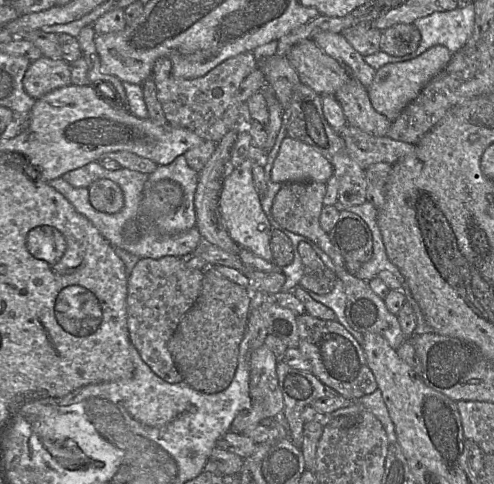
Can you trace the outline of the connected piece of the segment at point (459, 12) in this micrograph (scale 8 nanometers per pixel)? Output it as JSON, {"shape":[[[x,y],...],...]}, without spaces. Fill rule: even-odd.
{"shape":[[[473,3],[461,4],[453,10],[433,12],[413,22],[421,33],[421,41],[416,51],[404,56],[392,56],[386,52],[378,51],[364,56],[364,59],[372,68],[378,70],[388,63],[416,58],[434,45],[446,46],[450,52],[454,53],[470,38],[474,21]]]}

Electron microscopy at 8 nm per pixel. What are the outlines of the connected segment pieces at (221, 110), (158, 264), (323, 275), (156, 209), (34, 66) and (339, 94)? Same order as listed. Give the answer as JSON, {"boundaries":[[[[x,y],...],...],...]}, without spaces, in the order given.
{"boundaries":[[[[245,52],[225,60],[203,77],[179,79],[172,75],[171,61],[160,57],[153,65],[151,76],[168,124],[188,129],[203,140],[218,143],[231,129],[243,125],[237,91],[242,81],[256,68],[258,62],[253,53]]],[[[181,257],[141,258],[128,278],[127,325],[132,345],[149,368],[167,383],[182,380],[167,344],[184,314],[198,298],[204,270],[186,266]]],[[[301,242],[298,250],[302,259],[304,274],[299,282],[305,290],[320,295],[329,294],[337,276],[329,269],[308,242]]],[[[183,155],[178,156],[168,165],[158,165],[156,170],[148,175],[144,185],[143,195],[138,207],[135,224],[139,238],[145,230],[160,230],[167,234],[178,234],[196,227],[196,210],[194,204],[195,191],[199,182],[199,172],[189,167]]],[[[45,56],[30,63],[23,77],[25,92],[34,100],[71,84],[70,64]]],[[[350,77],[335,93],[347,123],[363,132],[375,136],[386,136],[391,121],[372,106],[367,88],[354,77]]]]}

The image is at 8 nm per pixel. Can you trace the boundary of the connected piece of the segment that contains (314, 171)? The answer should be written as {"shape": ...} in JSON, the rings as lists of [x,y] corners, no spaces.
{"shape":[[[287,136],[281,143],[271,172],[273,182],[327,183],[333,175],[331,163],[312,146]]]}

